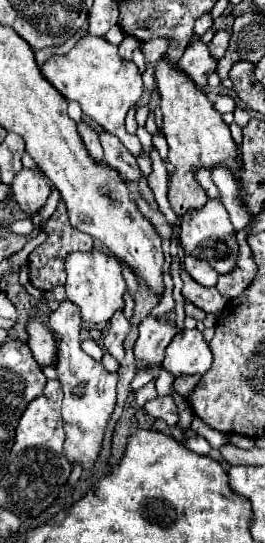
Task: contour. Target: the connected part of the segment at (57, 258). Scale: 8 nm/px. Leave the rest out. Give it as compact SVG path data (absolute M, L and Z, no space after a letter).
M60 201L58 209L54 211L54 215L46 221L46 225L42 227L42 231L46 233L46 241L40 243L28 257L28 269L30 269L30 283L40 289L42 293L52 291L58 285L66 283L66 269L64 269L64 259L72 253L72 251L90 251L92 249L92 237L86 233L80 233L78 229L74 229L70 225L68 219L68 211L66 205Z

